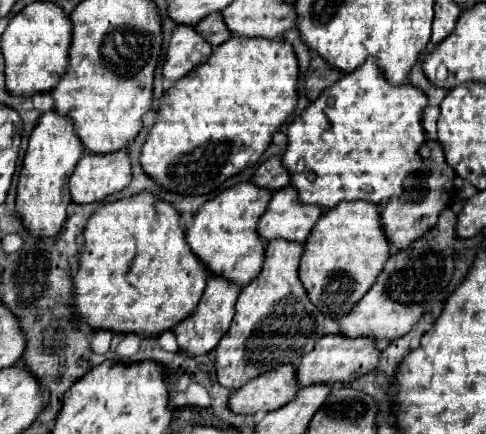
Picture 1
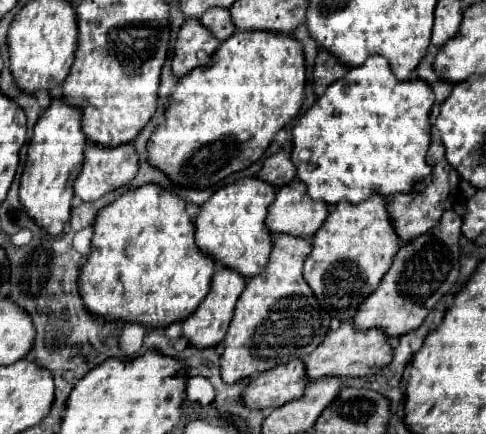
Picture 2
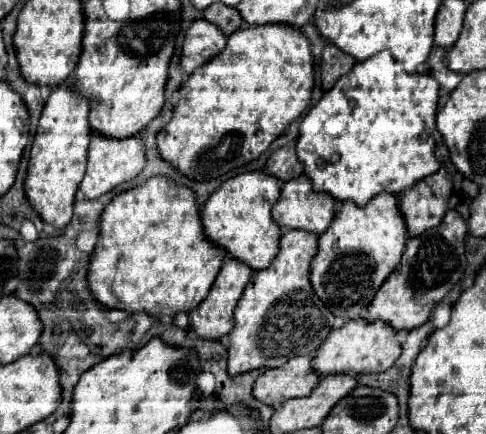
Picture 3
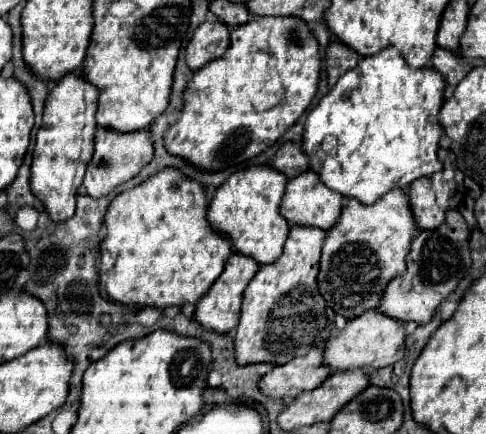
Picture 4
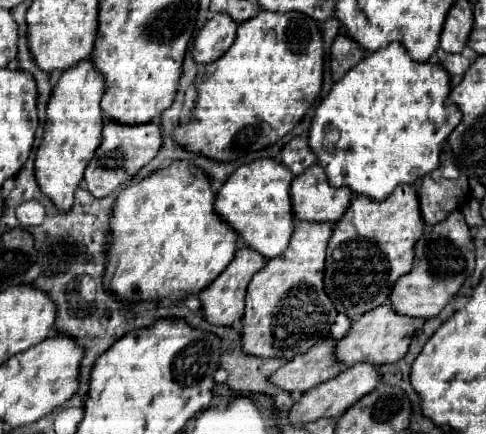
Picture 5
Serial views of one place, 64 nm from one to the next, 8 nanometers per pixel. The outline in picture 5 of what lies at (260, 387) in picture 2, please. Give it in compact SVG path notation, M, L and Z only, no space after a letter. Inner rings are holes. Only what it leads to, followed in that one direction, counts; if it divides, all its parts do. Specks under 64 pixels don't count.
M334 338L314 344L306 354L294 356L290 362L278 368L270 382L294 396L300 396L320 382L336 378L344 370L342 362L336 358L336 344L338 340Z

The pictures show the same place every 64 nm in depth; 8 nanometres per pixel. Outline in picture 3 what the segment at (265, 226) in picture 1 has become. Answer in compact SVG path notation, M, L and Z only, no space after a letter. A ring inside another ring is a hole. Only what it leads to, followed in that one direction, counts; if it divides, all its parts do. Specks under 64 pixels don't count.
M298 176L282 184L280 200L272 212L282 228L326 232L336 212L336 200L326 192L316 192L308 176Z

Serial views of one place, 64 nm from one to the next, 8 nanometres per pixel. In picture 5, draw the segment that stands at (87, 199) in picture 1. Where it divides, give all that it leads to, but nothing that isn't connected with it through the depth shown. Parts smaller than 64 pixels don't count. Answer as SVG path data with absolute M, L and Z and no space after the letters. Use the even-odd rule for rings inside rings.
M108 120L104 124L104 132L102 132L102 142L94 154L94 158L90 160L88 168L86 168L86 184L88 190L92 192L92 196L96 198L104 198L108 194L112 194L118 186L122 186L124 182L132 180L138 170L142 166L146 166L156 152L162 146L162 128L156 122L148 122L148 124L120 124L116 120Z

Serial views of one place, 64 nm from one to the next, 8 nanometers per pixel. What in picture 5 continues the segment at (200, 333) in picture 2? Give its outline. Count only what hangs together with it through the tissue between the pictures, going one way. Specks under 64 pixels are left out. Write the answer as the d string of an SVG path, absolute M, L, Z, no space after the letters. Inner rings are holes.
M242 246L236 250L236 256L232 260L232 264L228 264L228 268L208 286L200 292L200 300L202 300L202 312L204 312L204 318L212 324L218 324L218 326L236 326L242 316L244 316L244 310L246 310L246 288L248 288L248 282L252 280L252 276L266 264L268 260L248 248L248 246Z

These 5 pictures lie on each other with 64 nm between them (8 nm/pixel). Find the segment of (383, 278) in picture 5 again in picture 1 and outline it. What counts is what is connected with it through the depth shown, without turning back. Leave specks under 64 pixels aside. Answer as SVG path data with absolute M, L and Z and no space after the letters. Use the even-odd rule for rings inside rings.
M366 200L356 204L340 202L336 208L326 210L316 228L312 228L300 262L300 280L316 308L330 318L340 320L374 286L390 258L390 248L392 244L384 232L378 204Z

